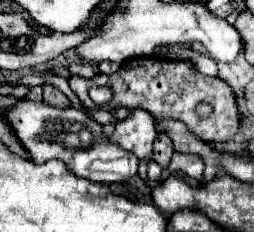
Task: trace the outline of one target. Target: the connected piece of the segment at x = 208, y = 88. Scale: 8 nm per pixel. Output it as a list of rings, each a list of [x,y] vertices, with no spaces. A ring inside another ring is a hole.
[[[138,57],[126,61],[118,73],[112,75],[96,75],[96,79],[70,77],[70,89],[86,107],[96,107],[88,97],[88,89],[94,85],[104,85],[112,89],[112,101],[102,105],[100,109],[114,107],[142,107],[154,115],[156,121],[162,119],[178,119],[182,121],[194,135],[198,135],[206,143],[222,143],[228,141],[238,131],[238,107],[236,99],[228,85],[222,85],[218,77],[206,77],[196,73],[186,61],[166,61],[158,57]],[[198,103],[212,105],[212,113],[208,117],[200,117],[196,113]]]

